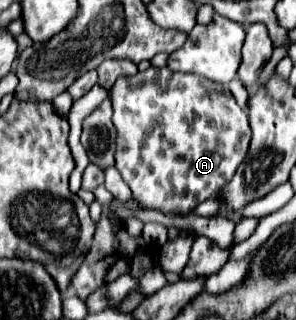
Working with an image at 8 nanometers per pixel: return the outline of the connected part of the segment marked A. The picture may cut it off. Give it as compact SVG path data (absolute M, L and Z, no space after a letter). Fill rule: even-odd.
M149 68L131 78L119 78L111 88L113 124L117 128L117 164L133 198L149 210L187 214L203 200L215 196L243 162L251 128L247 112L237 106L233 94L225 84L217 84L193 74L171 72L169 68Z

